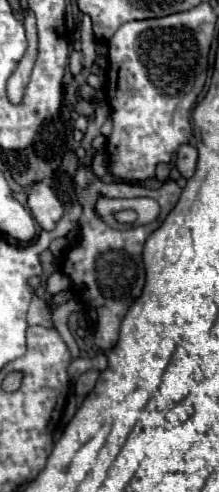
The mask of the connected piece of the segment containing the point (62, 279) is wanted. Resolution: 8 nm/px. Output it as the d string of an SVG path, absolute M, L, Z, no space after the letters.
M55 271L51 277L49 277L49 281L47 281L47 289L49 289L49 293L59 293L59 291L69 291L71 289L71 279L65 275L65 273L61 273L61 271Z

